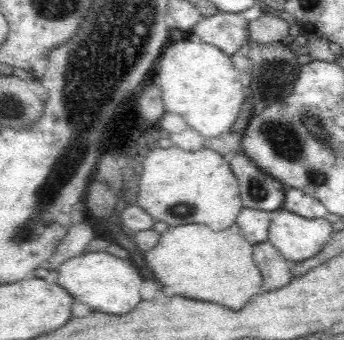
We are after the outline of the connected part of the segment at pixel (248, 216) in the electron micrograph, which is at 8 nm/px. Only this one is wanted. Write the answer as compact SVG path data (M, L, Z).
M244 206L236 223L219 232L197 223L168 227L160 234L159 242L145 252L144 259L155 273L155 280L161 286L171 286L175 295L241 310L252 296L263 292L252 250L254 244L268 240L272 218L269 211Z

